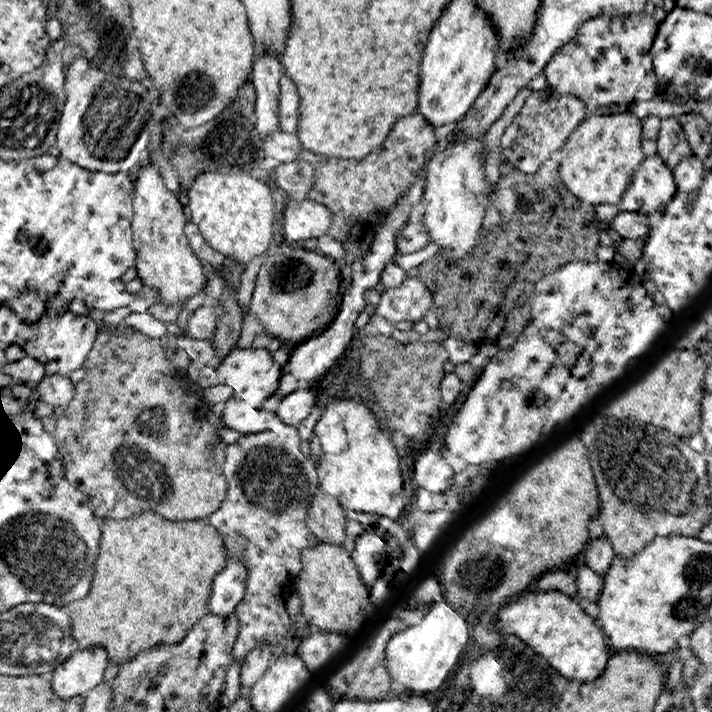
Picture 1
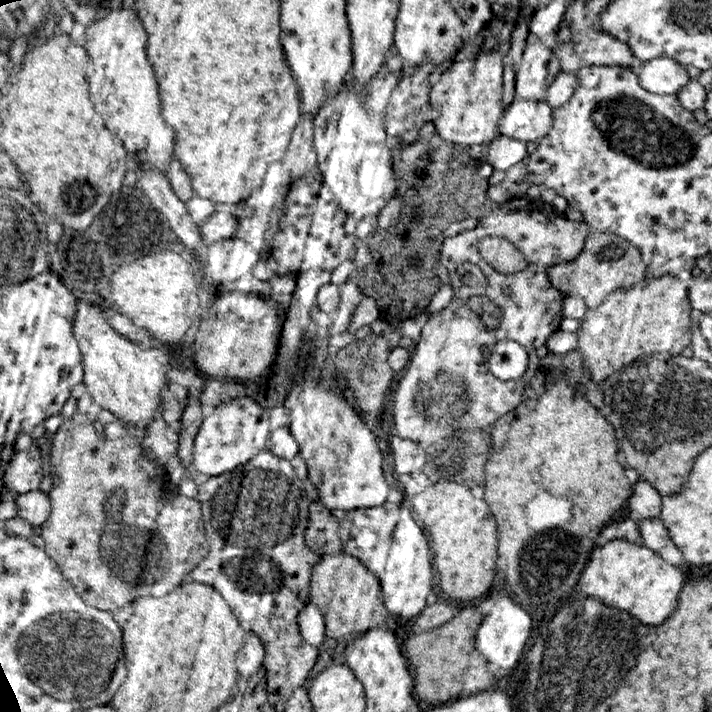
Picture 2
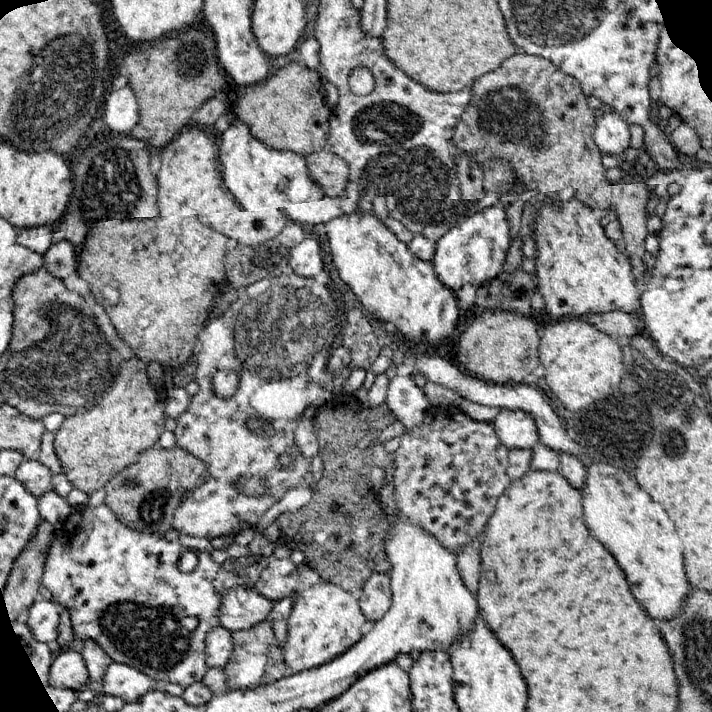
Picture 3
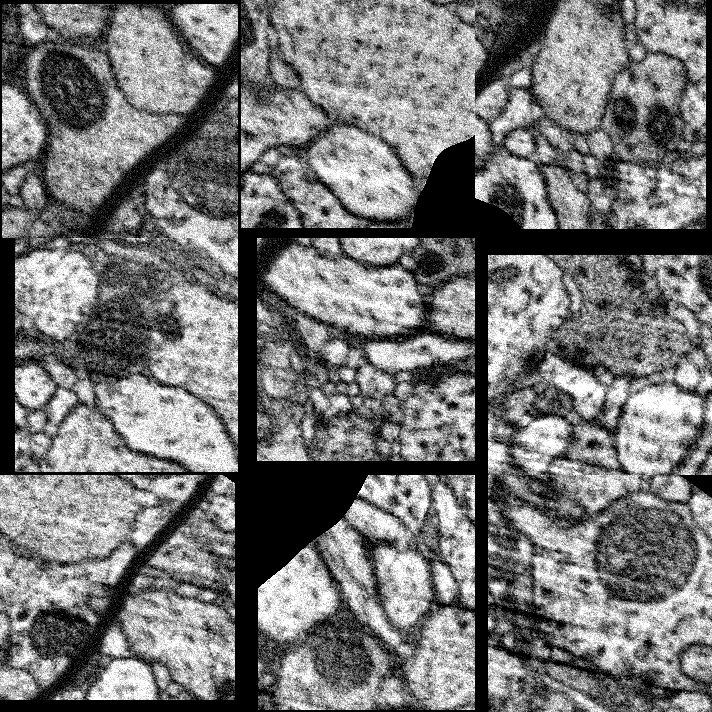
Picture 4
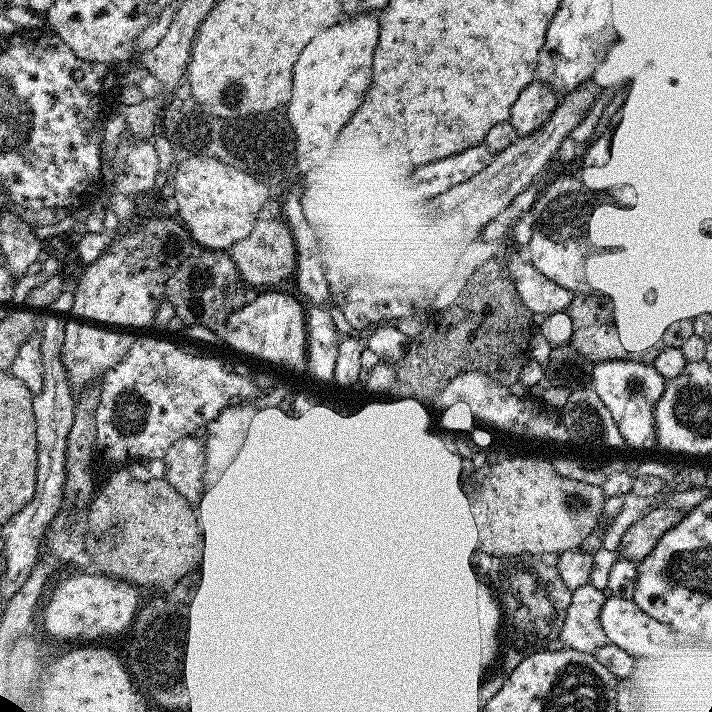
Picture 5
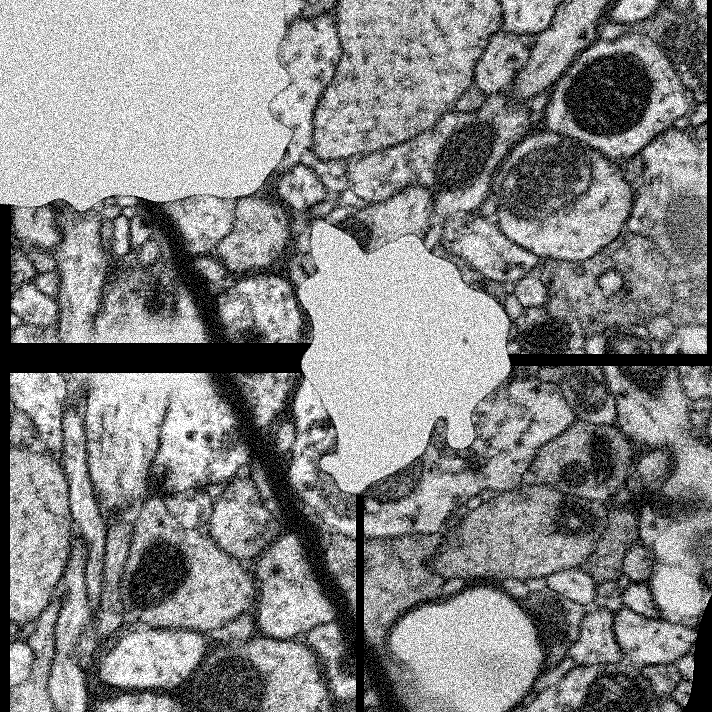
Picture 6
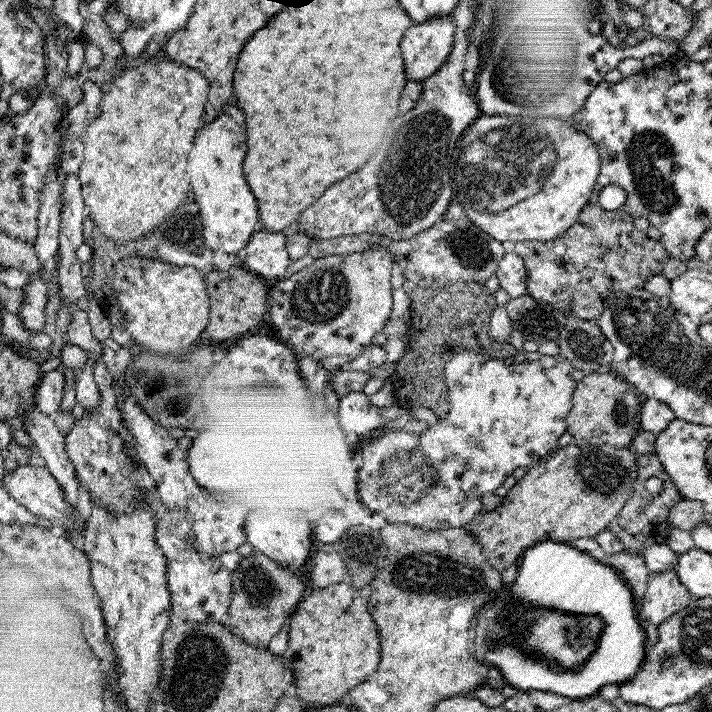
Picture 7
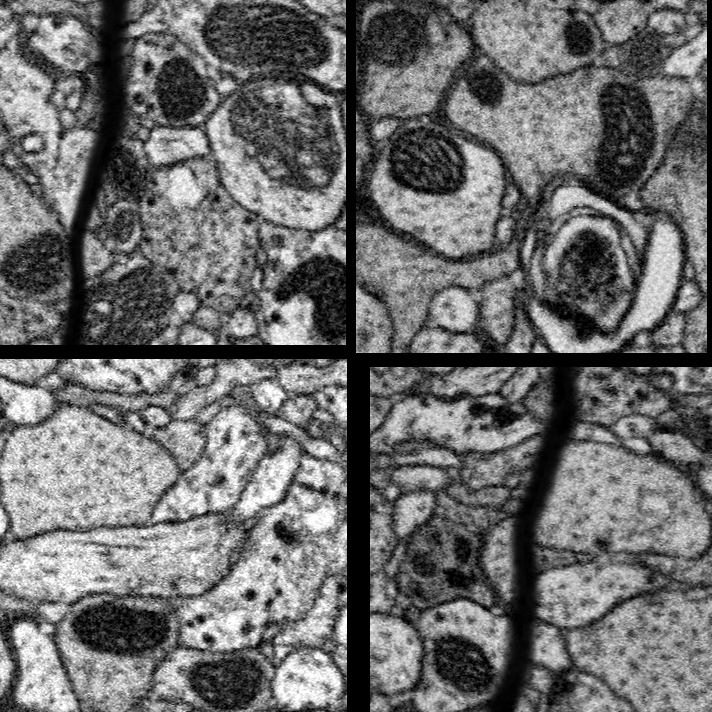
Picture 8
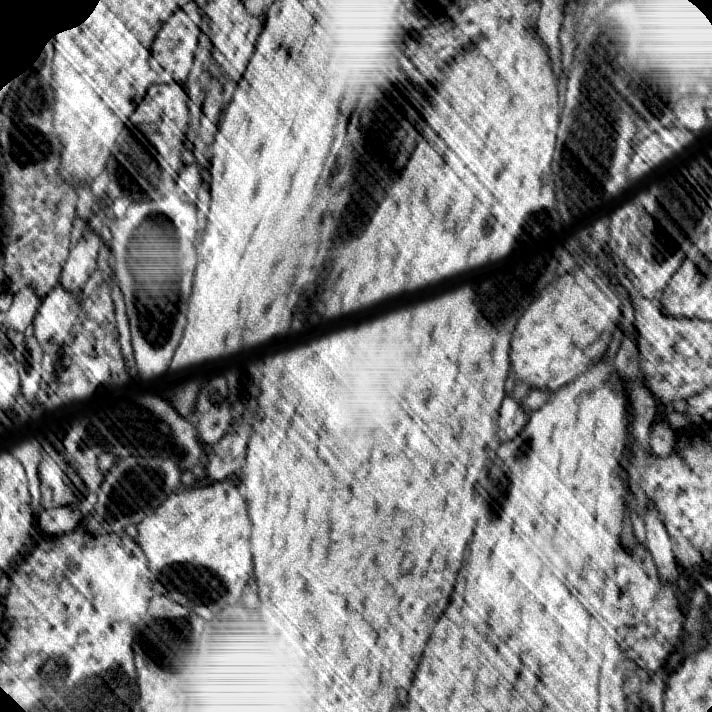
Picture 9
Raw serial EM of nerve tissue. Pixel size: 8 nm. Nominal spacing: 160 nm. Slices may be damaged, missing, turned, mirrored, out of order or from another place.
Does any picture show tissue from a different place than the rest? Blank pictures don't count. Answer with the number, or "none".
9

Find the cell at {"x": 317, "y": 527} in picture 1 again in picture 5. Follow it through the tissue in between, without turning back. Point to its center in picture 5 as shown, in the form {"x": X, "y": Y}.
{"x": 185, "y": 465}

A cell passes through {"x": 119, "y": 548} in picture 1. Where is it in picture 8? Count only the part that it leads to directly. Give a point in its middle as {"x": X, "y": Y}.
{"x": 77, "y": 473}

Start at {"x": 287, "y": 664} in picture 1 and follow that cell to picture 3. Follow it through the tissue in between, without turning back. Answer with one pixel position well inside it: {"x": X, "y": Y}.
{"x": 279, "y": 15}

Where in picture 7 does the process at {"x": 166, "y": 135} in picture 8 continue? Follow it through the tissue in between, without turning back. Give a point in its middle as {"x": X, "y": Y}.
{"x": 511, "y": 274}

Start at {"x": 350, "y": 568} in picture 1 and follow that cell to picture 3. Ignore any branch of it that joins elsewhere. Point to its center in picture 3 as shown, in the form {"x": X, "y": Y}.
{"x": 286, "y": 111}

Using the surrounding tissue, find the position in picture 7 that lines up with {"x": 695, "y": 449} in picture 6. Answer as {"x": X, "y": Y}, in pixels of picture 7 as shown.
{"x": 706, "y": 374}

